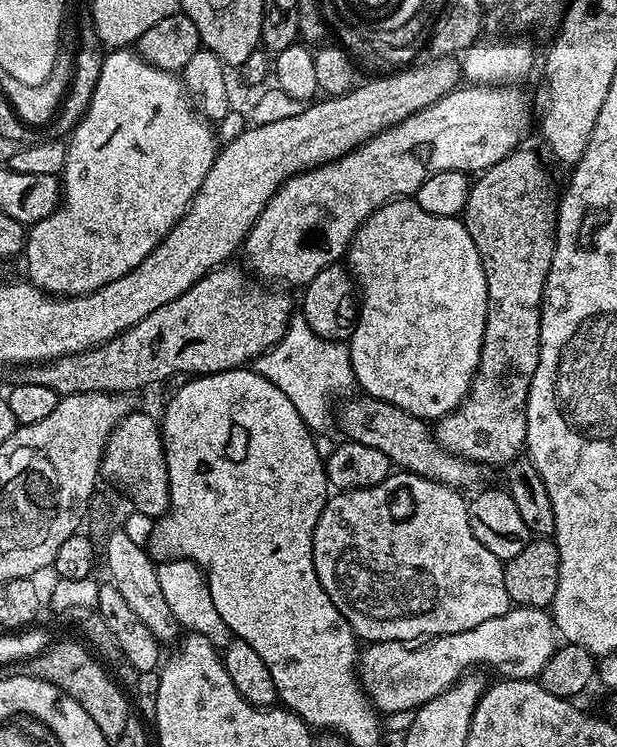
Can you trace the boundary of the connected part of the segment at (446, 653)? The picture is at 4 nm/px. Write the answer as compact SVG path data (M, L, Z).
M509 607L506 614L498 618L490 618L490 622L482 622L482 626L474 626L474 630L462 630L449 636L434 636L413 646L398 640L377 640L369 643L368 648L359 653L358 675L360 687L368 699L381 713L408 712L421 708L430 698L438 698L447 688L452 688L462 677L469 675L479 664L493 668L500 678L509 680L531 680L539 677L541 670L550 662L558 647L558 633L551 615L543 608Z

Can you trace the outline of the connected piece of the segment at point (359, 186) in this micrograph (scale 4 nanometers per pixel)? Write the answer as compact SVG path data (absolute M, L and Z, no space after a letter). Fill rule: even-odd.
M520 86L457 87L455 92L449 92L438 102L418 110L418 114L398 122L385 132L379 132L355 152L348 152L342 158L290 177L272 195L243 242L242 252L248 255L247 267L252 267L264 280L277 280L280 286L306 285L314 274L318 274L318 270L345 259L360 225L383 204L411 197L420 189L422 182L434 174L442 174L446 170L479 174L502 162L502 158L517 151L527 141L524 139L528 131L534 128L532 100L522 89Z

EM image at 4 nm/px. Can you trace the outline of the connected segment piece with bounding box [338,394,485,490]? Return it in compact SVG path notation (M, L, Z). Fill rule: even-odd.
M367 394L359 395L348 398L353 400L345 399L344 409L338 412L338 424L344 427L343 435L347 439L362 442L362 446L374 446L374 450L382 450L397 469L444 484L447 488L465 490L483 478L485 469L481 465L446 451L425 421L390 402L382 402Z

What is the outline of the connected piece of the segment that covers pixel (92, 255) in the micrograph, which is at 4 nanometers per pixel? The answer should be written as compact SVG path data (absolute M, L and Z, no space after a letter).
M128 48L109 51L102 62L102 74L98 74L98 86L94 86L94 94L86 114L81 118L76 129L70 133L67 141L68 153L62 173L62 203L50 215L42 218L27 229L24 242L23 259L28 259L27 279L44 293L57 298L62 296L86 296L88 293L122 278L134 266L148 257L157 248L164 236L184 217L184 211L192 205L193 198L198 194L206 174L210 174L210 166L216 161L218 143L212 137L213 125L194 107L184 81L179 75L155 68L141 58L140 53Z

